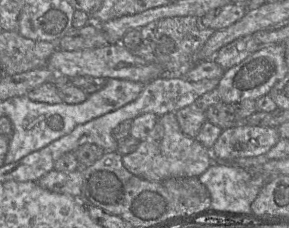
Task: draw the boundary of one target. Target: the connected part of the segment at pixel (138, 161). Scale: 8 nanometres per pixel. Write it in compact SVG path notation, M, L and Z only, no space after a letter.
M166 113L159 116L151 132L139 142L135 151L122 156L122 162L130 173L141 179L163 181L170 178L199 177L215 159L210 150L181 131L174 113Z

